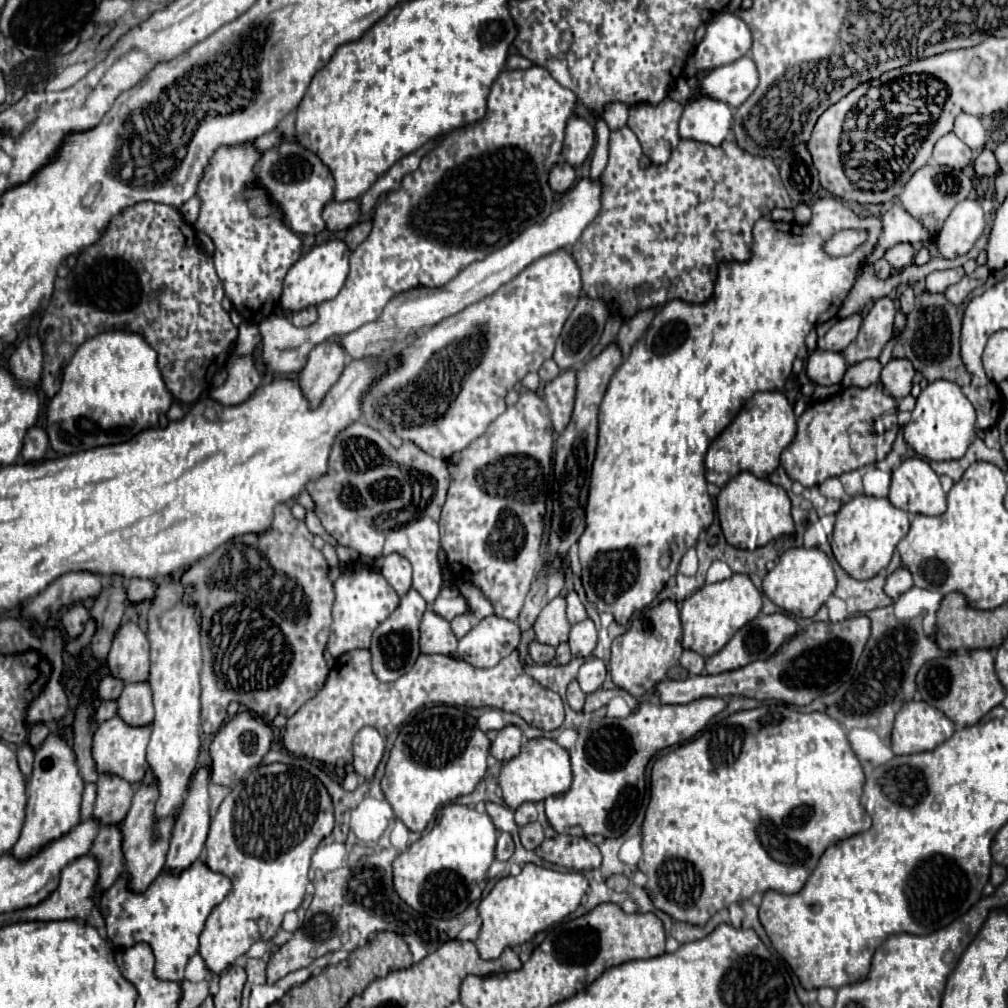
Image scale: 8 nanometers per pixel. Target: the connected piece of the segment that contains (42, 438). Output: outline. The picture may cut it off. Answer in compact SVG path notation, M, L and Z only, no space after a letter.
M32 426L26 436L24 436L24 446L22 446L22 456L26 462L40 462L46 454L48 448L48 436L42 428Z

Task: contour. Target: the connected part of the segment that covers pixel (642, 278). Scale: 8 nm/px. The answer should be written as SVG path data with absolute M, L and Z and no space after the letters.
M624 126L610 132L610 158L600 180L604 184L600 214L586 226L570 252L580 268L584 294L592 300L606 300L612 316L620 316L624 322L644 308L660 308L670 300L708 302L714 294L720 262L748 262L752 258L754 222L774 208L792 208L774 160L752 156L734 140L724 140L720 146L680 140L666 164L640 168L640 142Z

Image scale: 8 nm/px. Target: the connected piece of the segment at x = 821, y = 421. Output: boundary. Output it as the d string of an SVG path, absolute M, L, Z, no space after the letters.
M880 382L868 388L846 388L806 408L798 418L796 438L782 452L782 466L790 480L812 488L826 478L882 460L890 452L898 430L898 404Z

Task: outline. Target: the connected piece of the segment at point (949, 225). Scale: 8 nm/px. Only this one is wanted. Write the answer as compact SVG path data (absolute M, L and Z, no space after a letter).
M978 200L960 202L946 218L938 232L936 246L944 258L958 258L972 250L974 242L982 236L986 220Z

